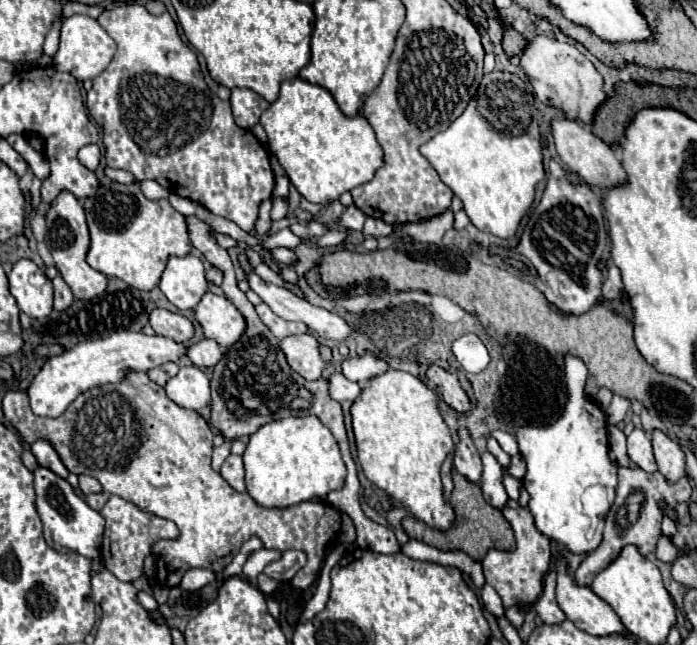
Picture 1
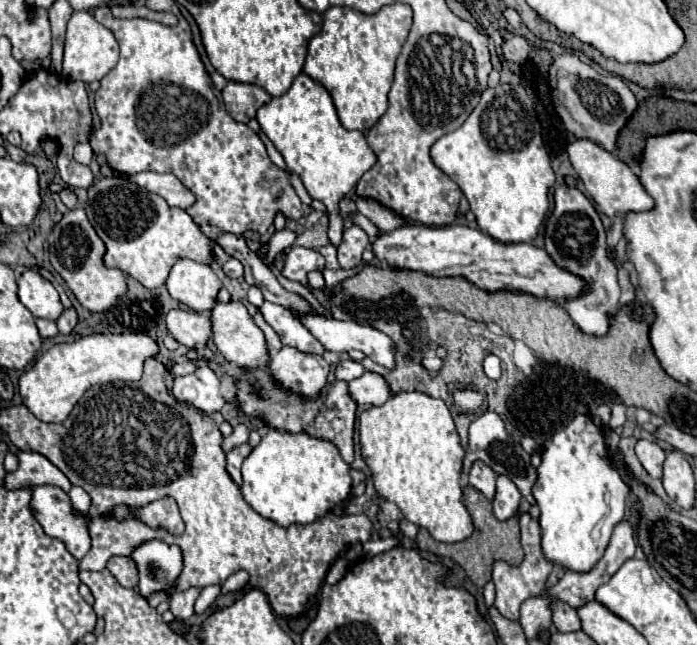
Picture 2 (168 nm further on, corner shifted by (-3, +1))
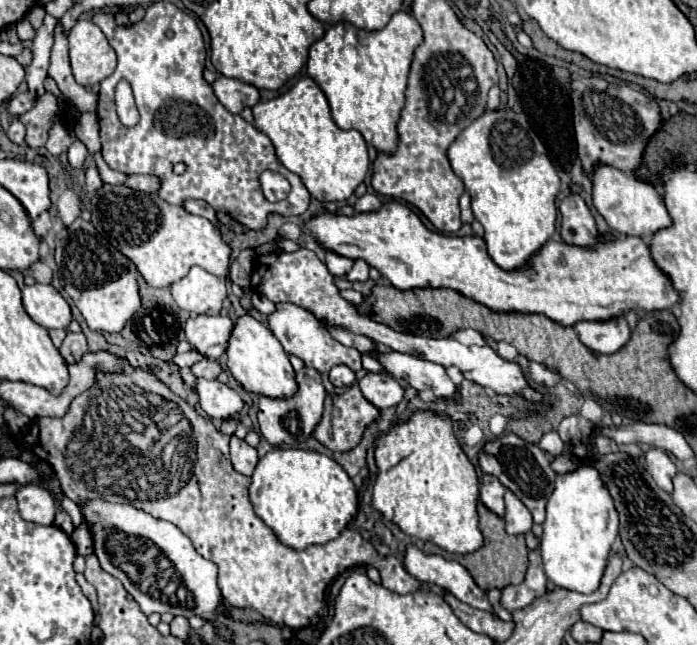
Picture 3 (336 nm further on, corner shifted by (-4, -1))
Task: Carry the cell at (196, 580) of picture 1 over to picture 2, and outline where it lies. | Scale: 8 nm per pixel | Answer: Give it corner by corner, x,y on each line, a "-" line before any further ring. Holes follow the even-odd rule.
185,589
185,591
179,591
179,593
173,593
169,597
169,605
171,605
171,611
177,619
189,619
193,615
193,605
199,597
201,589

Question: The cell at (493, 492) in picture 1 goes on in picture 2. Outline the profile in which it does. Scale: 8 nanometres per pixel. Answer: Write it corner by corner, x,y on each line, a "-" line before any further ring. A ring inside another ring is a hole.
497,475
497,493
493,497
495,517
499,521
515,517
517,509
519,509
519,499
521,499
521,493
515,487
515,483
509,481
509,477
505,477
505,475

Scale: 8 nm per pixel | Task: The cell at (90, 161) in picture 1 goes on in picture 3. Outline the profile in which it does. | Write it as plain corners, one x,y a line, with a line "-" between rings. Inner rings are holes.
76,139
76,141
70,145
70,149
68,149
68,161
70,161
72,167
82,167
86,155
88,155
88,149
86,149
86,145
84,145
82,141
78,141
78,139

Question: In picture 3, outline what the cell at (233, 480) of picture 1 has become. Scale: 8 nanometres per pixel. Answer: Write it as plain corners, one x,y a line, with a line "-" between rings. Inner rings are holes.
232,435
232,441
230,441
230,459
232,459
234,469
242,475
252,475
258,463
256,449
250,447
244,439
238,439
236,435

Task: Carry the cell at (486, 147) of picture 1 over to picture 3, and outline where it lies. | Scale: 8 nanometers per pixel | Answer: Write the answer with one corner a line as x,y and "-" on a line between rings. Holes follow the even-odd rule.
508,107
486,111
458,135
448,157
472,197
472,211
484,227
488,255
504,271
526,267
556,231
558,211
554,201
560,191
560,177
526,115

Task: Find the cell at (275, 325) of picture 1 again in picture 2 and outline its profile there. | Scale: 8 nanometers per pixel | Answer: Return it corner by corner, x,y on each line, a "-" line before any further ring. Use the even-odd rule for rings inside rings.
265,301
261,305
261,313
265,321
275,329
283,345
291,345
303,353
313,353
313,355
325,353
325,347
285,307

